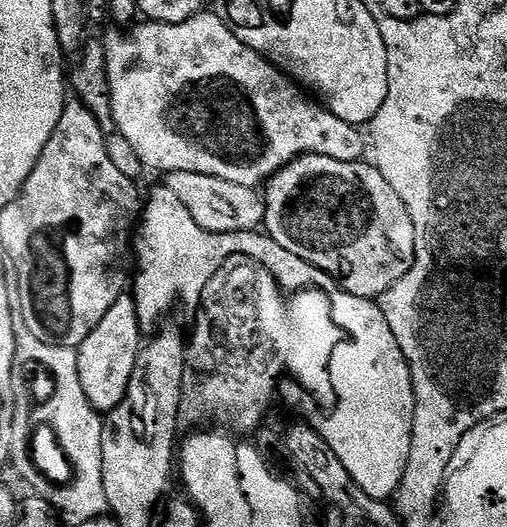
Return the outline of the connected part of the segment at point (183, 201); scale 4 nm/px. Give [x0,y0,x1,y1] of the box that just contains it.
[164,171,266,233]

